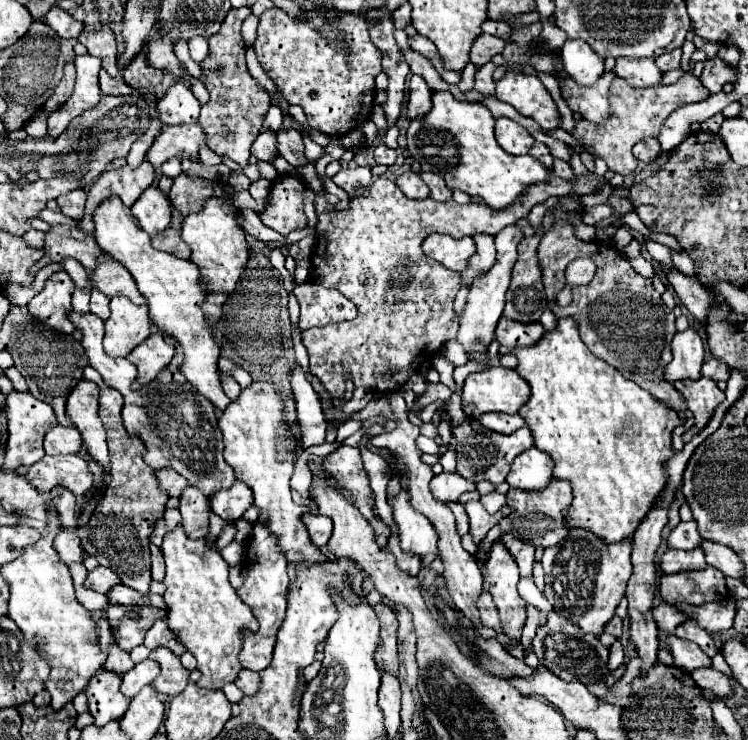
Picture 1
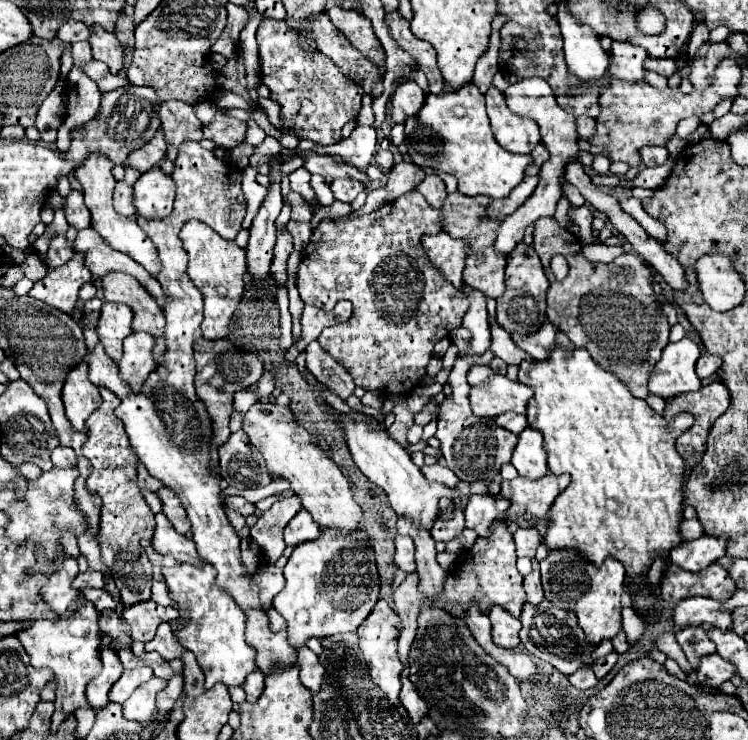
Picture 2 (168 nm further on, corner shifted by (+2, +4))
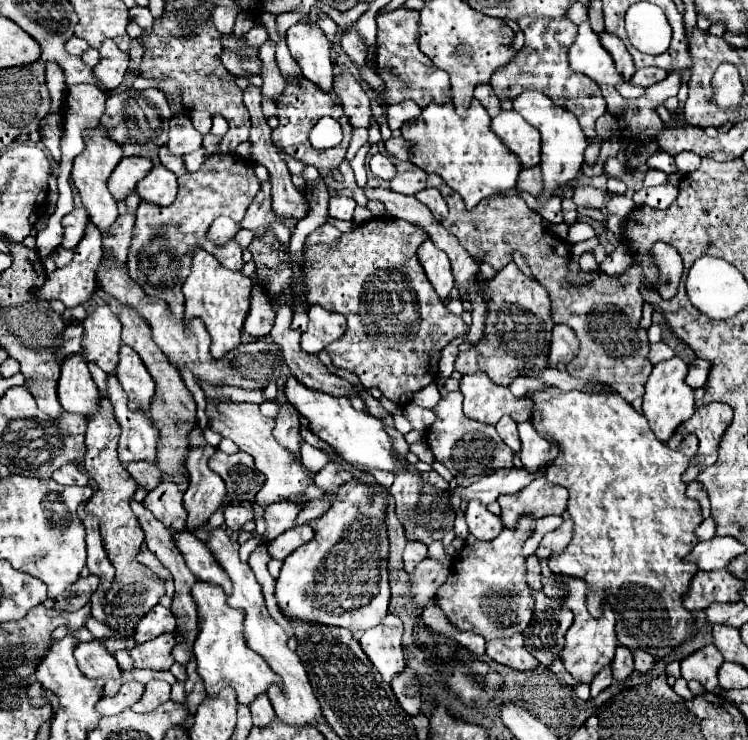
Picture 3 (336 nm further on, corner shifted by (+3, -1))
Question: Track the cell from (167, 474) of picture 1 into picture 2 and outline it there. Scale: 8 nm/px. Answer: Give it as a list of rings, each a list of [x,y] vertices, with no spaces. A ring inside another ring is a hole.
[[[138,464],[137,472],[139,472],[139,474],[137,474],[137,484],[139,484],[139,488],[141,488],[141,490],[157,492],[159,488],[163,488],[163,484],[161,484],[157,478],[153,478],[151,474],[147,474],[147,469],[143,468],[143,464]]]

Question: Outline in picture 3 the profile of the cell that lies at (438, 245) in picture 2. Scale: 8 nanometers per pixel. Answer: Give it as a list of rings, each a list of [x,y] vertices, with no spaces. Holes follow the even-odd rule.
[[[426,239],[418,247],[418,261],[422,263],[426,277],[432,283],[434,291],[440,295],[440,299],[448,299],[450,291],[454,287],[454,277],[452,277],[450,263],[448,263],[448,257],[444,255],[444,251],[436,249],[436,245],[430,239]]]

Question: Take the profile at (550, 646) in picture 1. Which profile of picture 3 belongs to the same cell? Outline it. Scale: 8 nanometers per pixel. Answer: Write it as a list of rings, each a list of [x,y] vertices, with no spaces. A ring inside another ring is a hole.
[[[534,591],[534,613],[532,623],[522,631],[526,649],[534,655],[540,667],[550,669],[554,659],[560,659],[564,651],[564,635],[572,625],[572,613],[558,607],[556,601],[548,599],[542,591]]]

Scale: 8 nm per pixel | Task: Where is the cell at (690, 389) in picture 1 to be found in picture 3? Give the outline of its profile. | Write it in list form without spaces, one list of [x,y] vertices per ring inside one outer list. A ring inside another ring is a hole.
[[[708,403],[704,407],[696,407],[696,413],[692,415],[692,419],[684,421],[674,431],[674,435],[668,441],[672,449],[678,449],[680,439],[684,439],[684,435],[688,435],[688,433],[694,433],[700,441],[698,453],[692,457],[692,463],[690,463],[688,471],[682,475],[684,483],[692,483],[698,477],[700,469],[706,469],[712,463],[716,463],[718,443],[720,443],[720,437],[722,437],[724,429],[728,427],[730,421],[732,421],[732,407],[730,405],[726,405],[726,403]]]

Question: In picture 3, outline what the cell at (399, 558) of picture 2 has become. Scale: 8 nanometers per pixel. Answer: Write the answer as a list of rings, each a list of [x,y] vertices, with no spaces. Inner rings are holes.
[[[420,541],[406,543],[404,555],[402,555],[402,559],[404,559],[404,571],[406,571],[406,573],[412,573],[414,567],[416,567],[422,559],[426,559],[426,551],[428,551],[428,547],[426,547],[424,543],[420,543]]]

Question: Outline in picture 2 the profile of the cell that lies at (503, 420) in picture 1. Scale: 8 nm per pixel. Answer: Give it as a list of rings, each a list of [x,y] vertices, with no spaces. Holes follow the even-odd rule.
[[[505,412],[501,416],[495,418],[497,426],[513,432],[513,434],[521,434],[521,430],[527,428],[527,418],[523,414],[515,414],[515,412]]]

